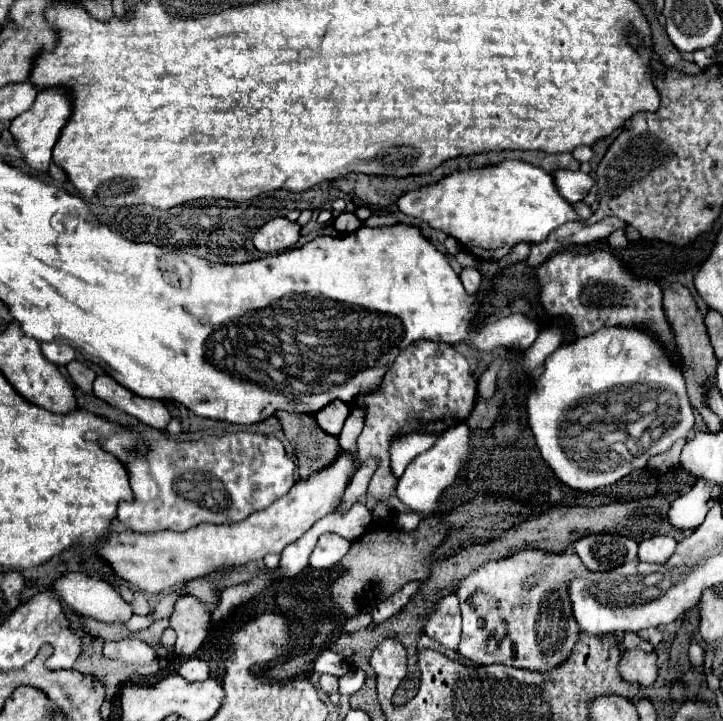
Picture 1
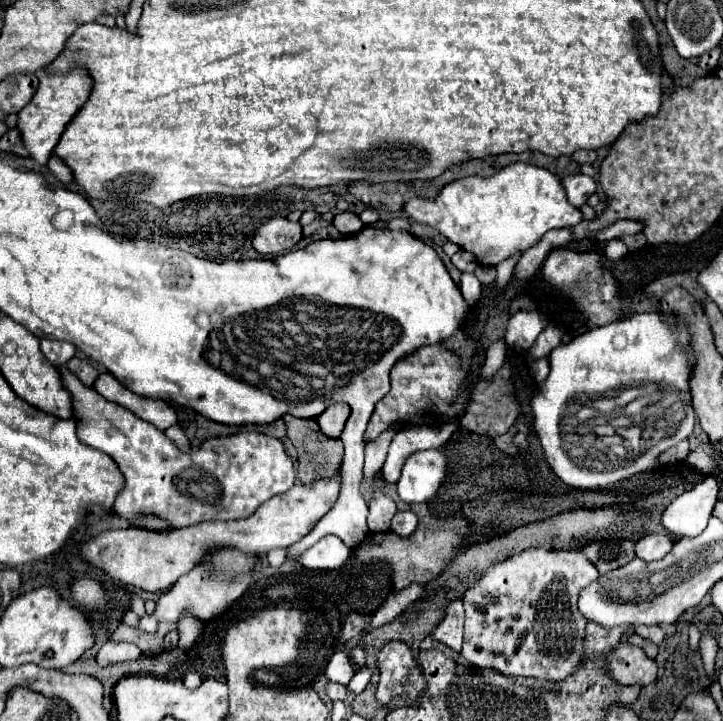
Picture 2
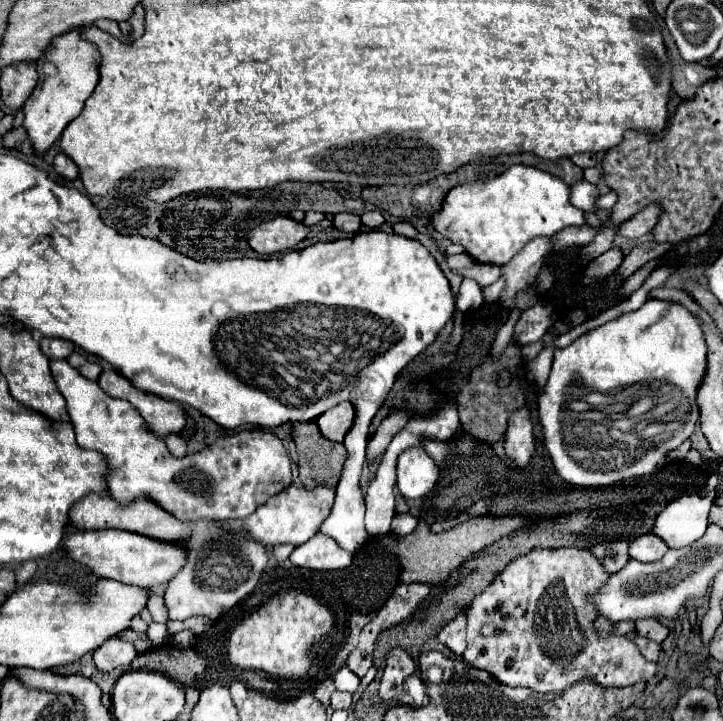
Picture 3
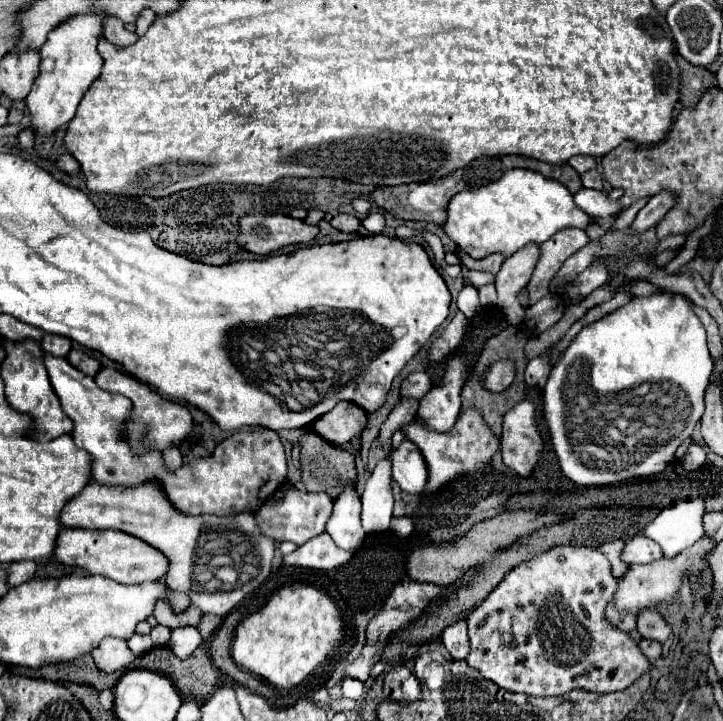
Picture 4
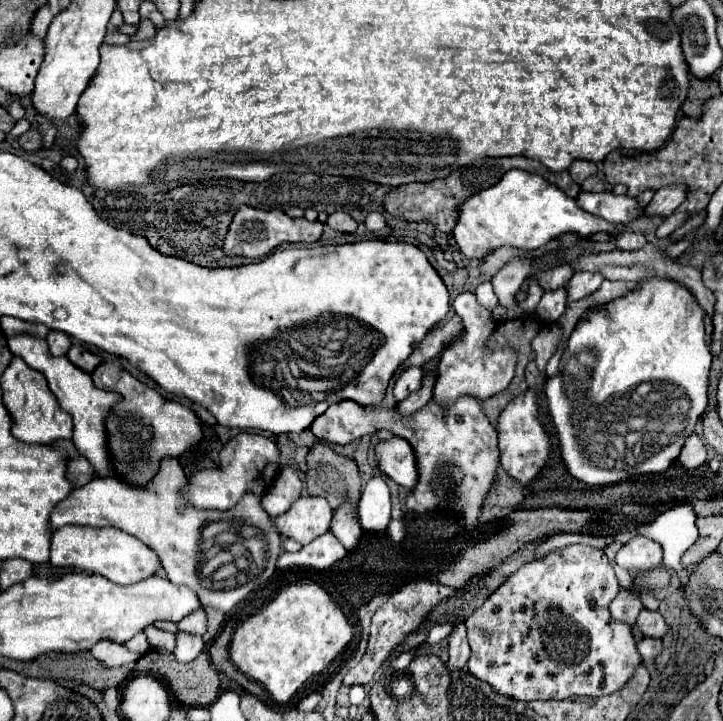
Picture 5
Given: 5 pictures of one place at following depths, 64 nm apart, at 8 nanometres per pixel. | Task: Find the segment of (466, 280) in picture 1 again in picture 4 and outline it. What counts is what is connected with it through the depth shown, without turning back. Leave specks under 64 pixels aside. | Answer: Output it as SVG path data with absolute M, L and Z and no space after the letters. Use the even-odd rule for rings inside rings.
M466 284L460 294L458 294L458 300L456 300L456 306L460 312L464 312L468 318L476 318L476 322L480 320L480 300L478 300L478 288L472 286L472 284Z

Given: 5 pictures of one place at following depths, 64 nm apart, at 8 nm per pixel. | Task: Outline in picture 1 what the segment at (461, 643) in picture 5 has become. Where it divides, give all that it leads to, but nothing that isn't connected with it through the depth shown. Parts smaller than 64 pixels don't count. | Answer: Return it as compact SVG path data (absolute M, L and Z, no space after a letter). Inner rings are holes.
M444 596L444 600L436 602L430 616L424 622L424 634L434 638L446 648L456 650L460 642L460 608L456 596Z

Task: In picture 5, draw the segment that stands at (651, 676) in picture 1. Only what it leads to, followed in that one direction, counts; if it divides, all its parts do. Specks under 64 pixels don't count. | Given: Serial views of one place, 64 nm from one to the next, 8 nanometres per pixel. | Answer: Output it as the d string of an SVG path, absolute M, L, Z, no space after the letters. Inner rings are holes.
M570 544L516 570L488 600L464 620L472 648L466 670L488 682L498 694L518 700L564 700L570 696L606 696L624 688L642 664L632 628L610 618L608 604L620 592L612 564L602 550Z

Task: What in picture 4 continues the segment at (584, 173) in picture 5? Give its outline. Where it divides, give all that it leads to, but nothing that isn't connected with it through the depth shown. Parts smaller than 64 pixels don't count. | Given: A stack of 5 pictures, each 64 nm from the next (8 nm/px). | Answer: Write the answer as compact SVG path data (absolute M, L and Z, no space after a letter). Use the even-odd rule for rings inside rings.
M574 156L574 158L570 158L570 160L568 160L568 164L570 164L570 166L574 166L578 174L584 174L586 170L596 168L596 160L594 160L592 156Z

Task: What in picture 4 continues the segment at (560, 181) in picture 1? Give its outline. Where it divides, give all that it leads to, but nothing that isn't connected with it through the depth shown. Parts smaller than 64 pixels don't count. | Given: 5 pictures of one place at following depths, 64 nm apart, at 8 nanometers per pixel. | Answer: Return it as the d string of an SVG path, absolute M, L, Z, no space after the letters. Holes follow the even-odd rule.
M580 188L574 194L574 202L578 208L582 208L586 214L590 214L592 218L600 218L600 216L616 216L620 212L618 202L610 202L606 198L604 192L600 190L592 190L592 188Z

